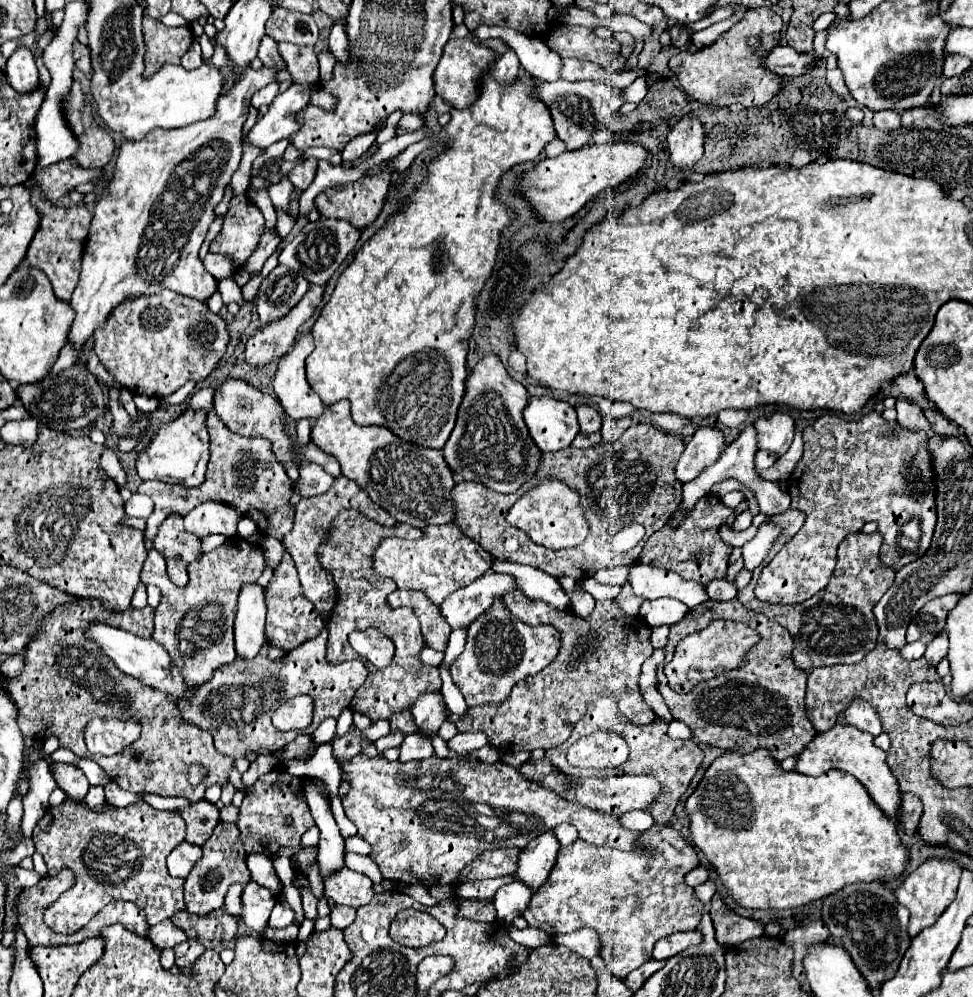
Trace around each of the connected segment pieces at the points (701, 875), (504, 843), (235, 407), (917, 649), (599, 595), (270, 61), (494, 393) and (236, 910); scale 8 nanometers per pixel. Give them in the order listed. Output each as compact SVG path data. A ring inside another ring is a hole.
M696 867L696 869L692 869L692 871L686 875L686 883L688 883L690 887L696 887L696 885L704 883L706 879L708 879L708 869L704 869L704 867Z
M356 755L350 763L342 765L342 779L352 783L352 789L342 799L344 811L348 819L358 827L358 835L370 843L370 857L380 867L380 873L386 879L396 883L414 885L422 883L424 887L432 885L456 885L462 869L478 859L480 853L500 849L500 847L516 847L524 849L532 839L536 839L548 827L556 827L560 823L570 823L578 829L578 837L596 843L610 845L616 849L630 851L636 845L638 831L628 831L620 827L618 817L606 815L602 811L592 811L578 803L566 801L550 789L540 787L534 781L528 781L520 771L506 763L486 765L480 761L464 761L464 759L442 759L432 755L424 761L386 761L382 755L368 759L364 755Z
M226 379L222 387L216 389L214 395L214 407L216 415L224 421L224 425L242 437L264 437L272 443L272 451L276 459L284 465L298 465L298 455L294 451L294 439L286 433L286 419L284 419L284 409L280 409L278 399L252 387L246 381L240 379Z
M914 641L914 643L906 643L902 649L900 649L900 655L904 659L918 659L922 657L926 651L926 645L922 641Z
M586 577L576 581L578 587L582 587L585 591L594 597L595 601L608 601L608 599L616 599L620 593L618 585L602 585L594 580L593 577Z
M264 37L262 43L260 43L260 51L258 51L258 57L260 61L264 63L264 67L276 67L278 71L286 71L286 63L284 59L280 57L278 53L278 47L276 47L276 41L272 37Z
M496 353L484 355L466 377L466 393L458 411L458 421L442 449L454 475L484 483L496 493L514 493L526 483L534 475L542 455L522 419L526 403L526 387L508 375L500 357Z
M232 885L232 889L226 895L224 909L234 917L238 917L242 913L242 889L244 889L242 885Z

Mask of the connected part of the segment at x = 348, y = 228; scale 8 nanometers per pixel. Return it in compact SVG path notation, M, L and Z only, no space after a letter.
M320 217L316 223L308 223L292 241L284 245L278 257L278 265L284 265L290 271L302 275L312 285L326 285L326 281L342 265L346 255L356 247L358 237L360 237L360 231L350 223Z

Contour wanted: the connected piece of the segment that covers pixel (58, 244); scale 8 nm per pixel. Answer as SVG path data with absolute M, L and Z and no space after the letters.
M34 189L32 191L32 203L36 207L40 207L42 211L42 221L40 221L40 227L38 227L38 233L34 235L30 247L28 247L28 253L26 253L26 259L32 267L44 271L54 287L54 293L68 301L76 283L78 283L78 275L80 275L80 255L84 251L82 243L88 235L88 227L90 227L90 221L92 221L92 213L84 205L73 206L69 209L64 207L54 206L46 199L40 199L38 195L40 191Z

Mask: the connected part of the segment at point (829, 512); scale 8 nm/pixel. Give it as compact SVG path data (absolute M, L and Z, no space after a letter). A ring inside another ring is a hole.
M876 411L856 419L842 419L840 415L822 415L810 427L804 429L804 455L790 475L788 493L792 497L792 509L806 515L804 527L776 553L776 557L762 569L756 597L768 603L798 603L825 587L837 562L837 549L848 531L858 531L864 523L876 521L878 531L884 535L880 549L880 561L900 571L904 565L920 559L932 541L936 525L936 503L932 465L926 451L926 435L912 433L898 423L886 421Z

